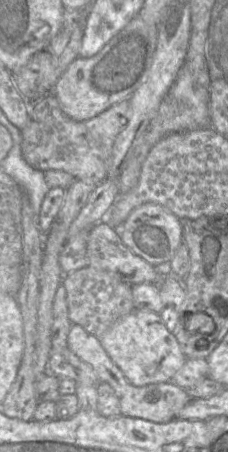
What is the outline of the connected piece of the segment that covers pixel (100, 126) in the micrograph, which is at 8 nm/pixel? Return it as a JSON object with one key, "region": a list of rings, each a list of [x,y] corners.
{"region":[[[51,92],[30,103],[29,117],[21,129],[21,152],[31,167],[40,170],[59,170],[91,185],[98,185],[107,178],[108,159],[112,154],[115,138],[129,118],[130,102],[123,99],[97,116],[75,121],[61,109],[56,96]]]}

